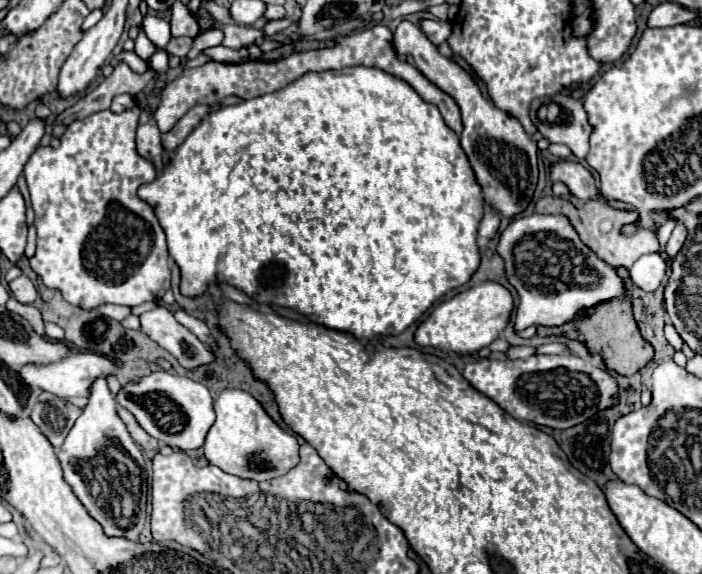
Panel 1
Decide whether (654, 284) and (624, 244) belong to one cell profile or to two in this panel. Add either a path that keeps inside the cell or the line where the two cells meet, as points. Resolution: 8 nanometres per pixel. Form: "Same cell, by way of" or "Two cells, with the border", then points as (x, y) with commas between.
Two cells, with the border (629, 270), (633, 266), (633, 263), (635, 263), (635, 261), (639, 259), (639, 257), (642, 257), (643, 255), (649, 253), (660, 252)

